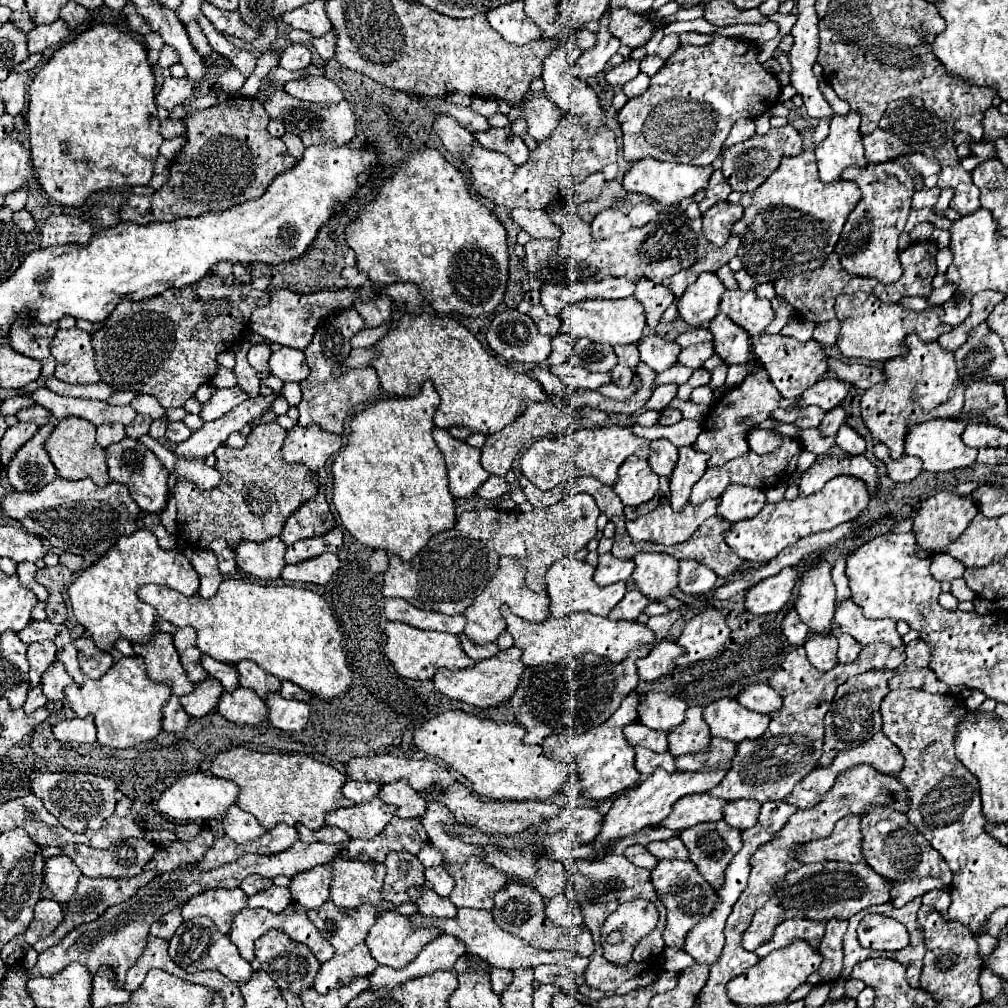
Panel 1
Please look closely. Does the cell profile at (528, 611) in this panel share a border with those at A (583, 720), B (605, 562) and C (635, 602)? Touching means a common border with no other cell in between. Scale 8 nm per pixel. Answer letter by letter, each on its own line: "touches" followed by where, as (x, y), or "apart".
A: apart
B: apart
C: apart

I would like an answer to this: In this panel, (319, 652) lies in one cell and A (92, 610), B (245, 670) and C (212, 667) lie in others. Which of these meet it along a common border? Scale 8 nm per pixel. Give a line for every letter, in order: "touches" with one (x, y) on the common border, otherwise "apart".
A: touches (161, 585)
B: touches (260, 667)
C: touches (217, 659)

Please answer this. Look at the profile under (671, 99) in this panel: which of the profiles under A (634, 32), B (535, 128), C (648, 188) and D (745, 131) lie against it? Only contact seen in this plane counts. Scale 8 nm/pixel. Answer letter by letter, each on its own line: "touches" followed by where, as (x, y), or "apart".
A: apart
B: apart
C: touches (672, 161)
D: touches (731, 128)

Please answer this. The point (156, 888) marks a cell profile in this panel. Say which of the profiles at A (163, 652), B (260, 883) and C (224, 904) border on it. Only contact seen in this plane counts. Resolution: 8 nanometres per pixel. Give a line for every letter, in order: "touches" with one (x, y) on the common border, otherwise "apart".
A: apart
B: touches (256, 874)
C: touches (207, 890)

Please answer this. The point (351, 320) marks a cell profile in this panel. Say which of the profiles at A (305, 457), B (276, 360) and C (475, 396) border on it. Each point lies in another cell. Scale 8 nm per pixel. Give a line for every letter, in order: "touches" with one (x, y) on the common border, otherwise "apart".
A: touches (321, 429)
B: touches (307, 365)
C: touches (377, 376)

